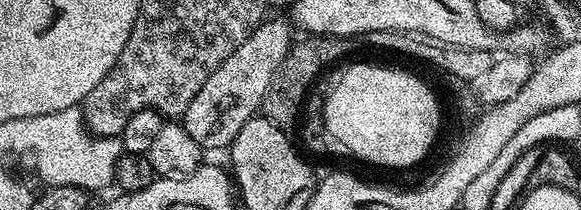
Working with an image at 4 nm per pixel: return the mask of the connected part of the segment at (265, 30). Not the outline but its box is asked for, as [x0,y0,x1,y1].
[183,19,291,150]

